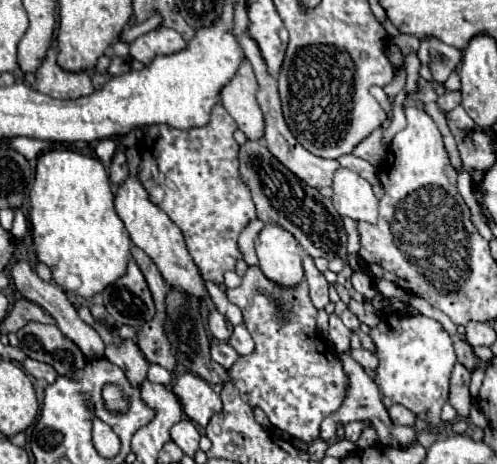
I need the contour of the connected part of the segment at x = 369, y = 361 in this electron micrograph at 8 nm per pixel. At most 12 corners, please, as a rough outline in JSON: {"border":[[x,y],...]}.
{"border":[[364,348],[352,350],[352,356],[362,368],[376,366],[376,356]]}

